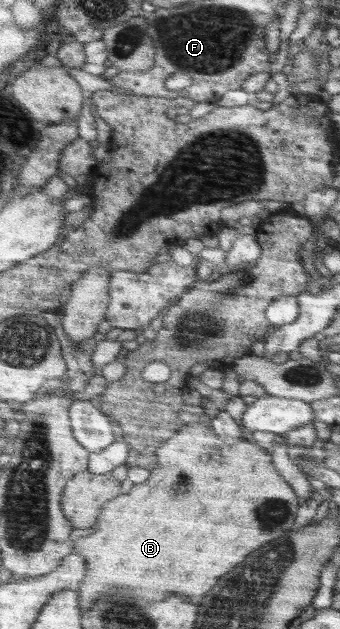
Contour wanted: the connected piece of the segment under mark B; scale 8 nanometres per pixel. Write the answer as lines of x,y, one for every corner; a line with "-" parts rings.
200,418
200,421
188,423
184,425
184,428
180,429
180,432
176,433
176,436
169,437
168,440
161,444
160,448
157,448
157,465
150,471
149,477
141,483
135,484
129,494
121,494
116,499
109,502
102,510
102,514
99,519
96,520
96,531
90,535
76,540
76,552
86,558
86,576
78,588
78,594
80,594
80,608
86,610
90,608
100,596
106,596
106,594
114,594
114,592
120,592
120,586
122,588
130,588
130,590
142,590
140,592
134,592
138,598
144,598
144,600
162,600
168,596
168,592
178,592
178,594
184,594
188,596
186,600
190,602
200,602
202,596
218,582
218,578
222,574
226,574
232,566
236,566
238,562
242,562
252,550
260,548
262,544
274,540
274,538
280,538
284,532
291,531
295,528
294,521
299,510
298,498
292,490
292,487
280,476
278,469
273,465
271,450
261,449
253,440
250,440
248,436
243,436
241,440
234,444
226,444
221,441
221,438
215,433
215,430

